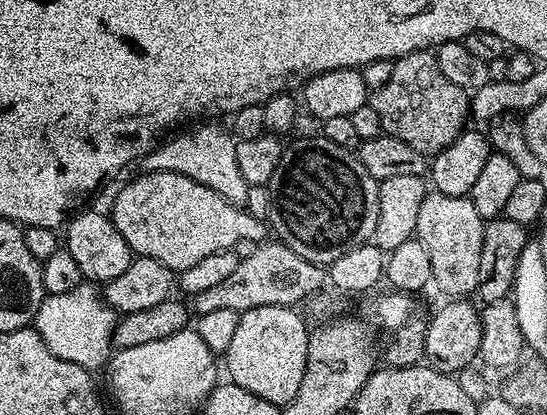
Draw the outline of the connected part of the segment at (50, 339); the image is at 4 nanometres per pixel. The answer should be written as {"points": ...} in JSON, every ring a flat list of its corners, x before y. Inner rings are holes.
{"points":[[84,282,77,290,69,290,69,294,44,295,33,327,41,334,45,346,57,354,57,358,65,358,65,362,96,370,99,367,102,369,113,355,111,339,116,319,115,309,101,299,100,293,90,283]]}

